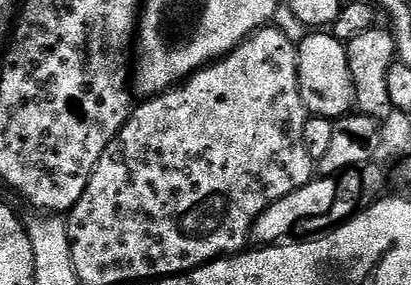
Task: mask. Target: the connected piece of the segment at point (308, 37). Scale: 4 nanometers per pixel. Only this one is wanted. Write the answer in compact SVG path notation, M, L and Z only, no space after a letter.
M309 32L297 43L297 79L299 96L303 96L305 109L314 119L344 118L354 109L355 86L351 84L351 68L347 65L346 43L331 32Z

